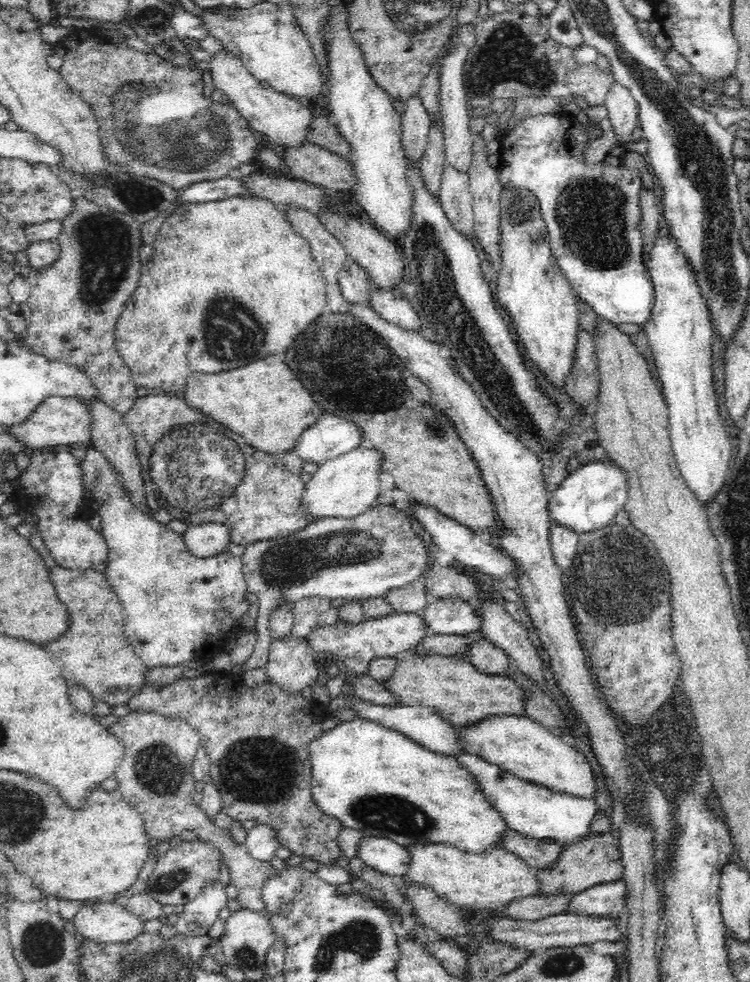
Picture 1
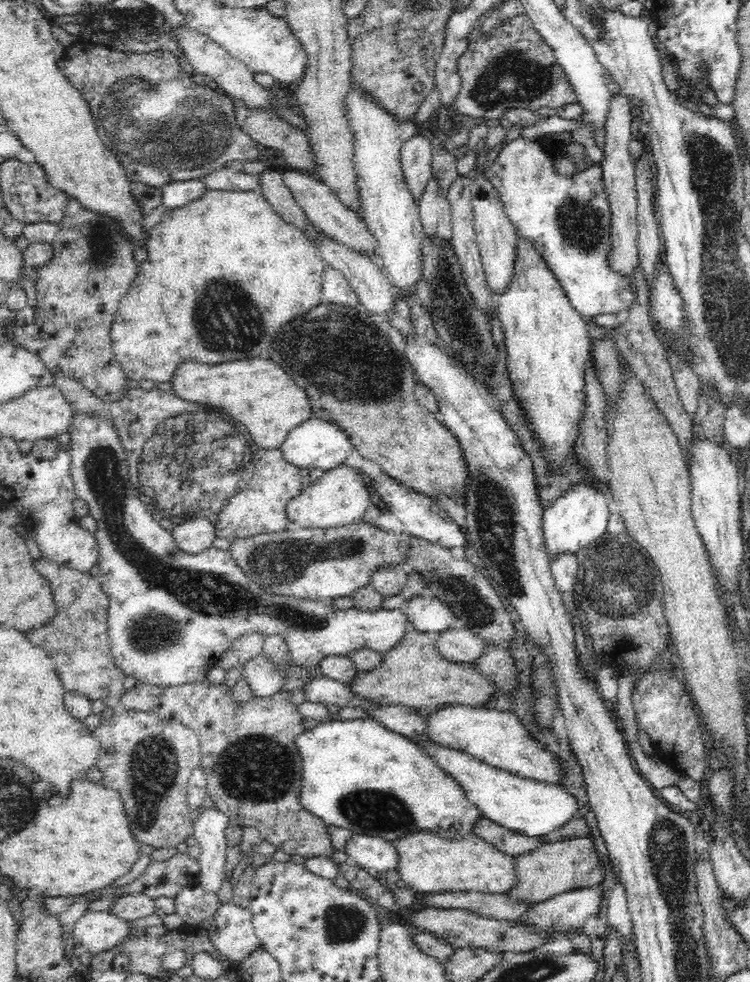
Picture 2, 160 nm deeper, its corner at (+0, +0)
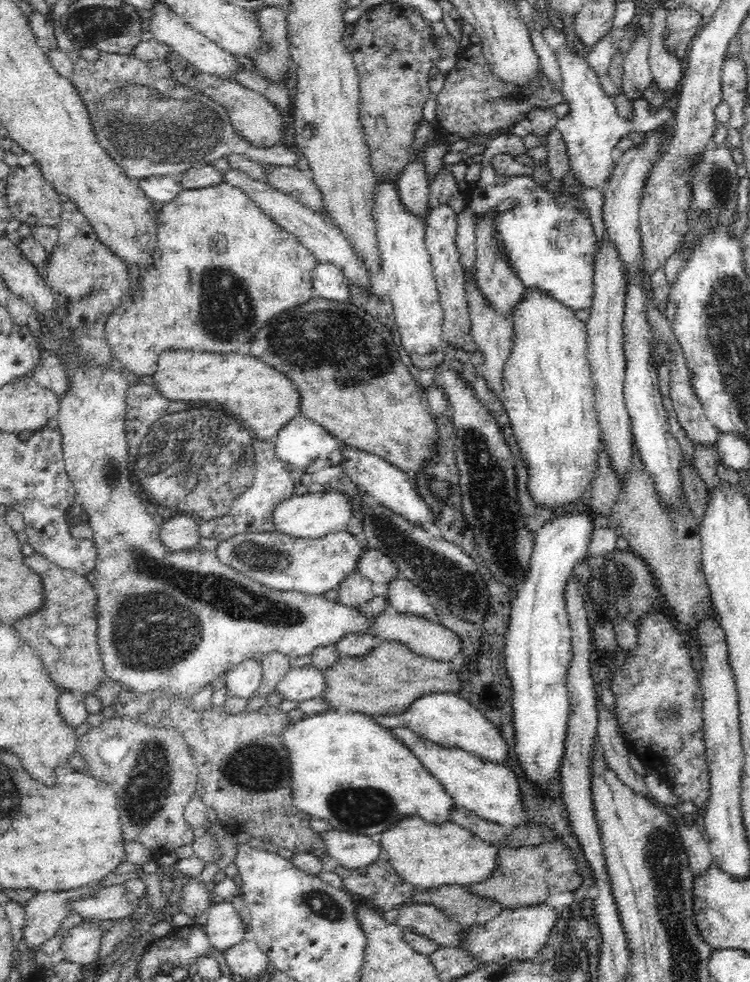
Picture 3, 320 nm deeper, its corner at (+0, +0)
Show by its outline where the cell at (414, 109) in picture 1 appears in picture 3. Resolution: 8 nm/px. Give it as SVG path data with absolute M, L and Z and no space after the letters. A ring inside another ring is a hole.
M422 152L418 156L421 161L412 158L408 160L408 164L399 173L400 178L396 185L405 209L414 213L414 216L421 217L424 212L427 212L429 182L425 173L425 163L422 163Z

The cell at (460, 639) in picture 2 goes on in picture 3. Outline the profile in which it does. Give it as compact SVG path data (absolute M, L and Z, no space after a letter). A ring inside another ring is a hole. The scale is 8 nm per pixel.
M390 609L374 615L372 620L372 634L382 641L397 640L420 656L430 657L432 660L442 662L457 661L461 653L461 640L449 628L440 623L435 623L420 615L398 613Z

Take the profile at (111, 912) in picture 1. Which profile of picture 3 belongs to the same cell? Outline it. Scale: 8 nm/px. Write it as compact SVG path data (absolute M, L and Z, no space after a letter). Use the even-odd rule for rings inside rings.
M88 919L83 920L64 933L59 959L82 965L94 962L99 958L100 939L104 932L98 926L89 925Z

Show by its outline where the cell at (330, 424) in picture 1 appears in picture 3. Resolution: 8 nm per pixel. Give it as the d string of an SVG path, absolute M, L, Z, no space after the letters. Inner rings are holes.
M298 413L289 423L286 423L274 438L276 456L284 462L294 465L300 472L318 472L326 466L334 466L342 460L340 442L323 426L312 422L302 413Z

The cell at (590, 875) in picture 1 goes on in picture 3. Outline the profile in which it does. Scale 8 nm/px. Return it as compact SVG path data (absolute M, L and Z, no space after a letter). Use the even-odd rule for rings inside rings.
M559 842L542 843L520 848L500 848L497 868L488 880L480 884L463 886L472 894L489 898L501 904L503 909L544 904L551 893L570 892L582 885L572 850Z

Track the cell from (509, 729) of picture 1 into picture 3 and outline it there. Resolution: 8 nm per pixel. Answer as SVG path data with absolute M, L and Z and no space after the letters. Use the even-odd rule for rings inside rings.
M433 692L421 696L404 711L404 716L390 715L390 722L392 724L380 724L380 726L388 729L390 726L405 726L422 739L430 740L441 746L458 748L470 752L477 758L491 760L496 764L507 763L508 746L500 729L480 710L474 708L474 705L457 694Z

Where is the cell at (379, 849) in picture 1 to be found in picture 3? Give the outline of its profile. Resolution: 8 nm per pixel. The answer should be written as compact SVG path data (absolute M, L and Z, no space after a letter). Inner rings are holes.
M336 829L327 830L320 835L325 841L326 855L330 856L332 864L357 869L372 864L382 856L377 837Z

